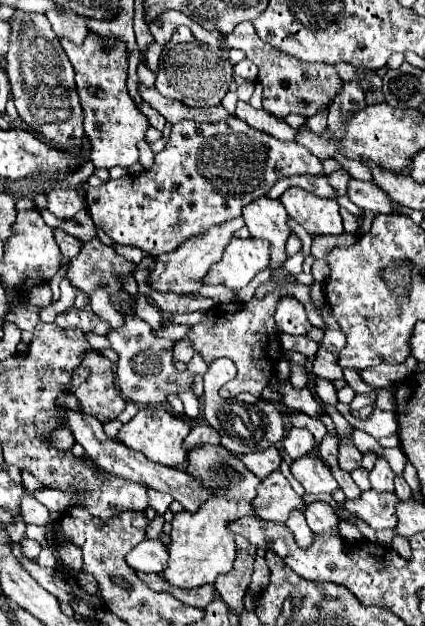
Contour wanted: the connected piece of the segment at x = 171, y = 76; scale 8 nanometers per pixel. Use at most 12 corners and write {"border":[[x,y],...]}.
{"border":[[188,26],[162,48],[154,86],[190,108],[220,104],[234,66]]}

